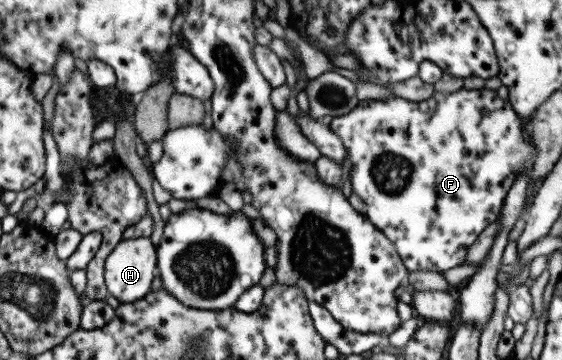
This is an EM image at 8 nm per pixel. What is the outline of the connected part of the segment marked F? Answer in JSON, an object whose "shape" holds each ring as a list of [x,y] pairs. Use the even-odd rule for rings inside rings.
{"shape":[[[486,86],[481,89],[462,87],[453,93],[434,91],[428,100],[420,102],[412,102],[394,94],[381,100],[361,100],[356,105],[356,108],[348,111],[348,114],[333,117],[329,127],[343,140],[343,145],[350,155],[352,162],[350,179],[353,192],[358,194],[366,204],[366,217],[370,219],[373,226],[382,231],[382,234],[394,244],[397,254],[409,272],[438,271],[442,273],[456,266],[461,266],[466,261],[466,250],[470,249],[470,246],[478,239],[481,232],[486,229],[486,226],[490,226],[503,212],[505,198],[516,177],[523,170],[525,172],[533,170],[534,157],[537,153],[533,138],[529,131],[525,129],[523,120],[514,110],[511,102],[498,97],[497,91]]]}

